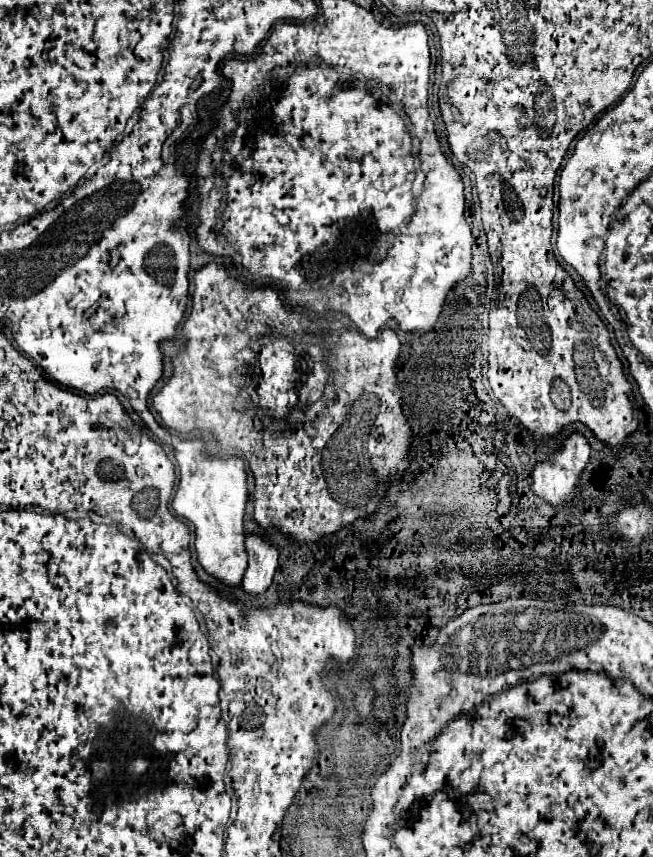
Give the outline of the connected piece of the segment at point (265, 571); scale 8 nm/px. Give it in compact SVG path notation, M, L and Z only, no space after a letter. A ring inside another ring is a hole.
M247 534L245 546L249 556L249 568L243 578L243 590L251 598L257 598L263 592L267 592L267 588L273 582L279 550L267 540L267 536L257 536L257 534Z

